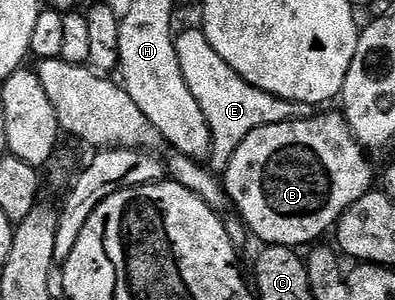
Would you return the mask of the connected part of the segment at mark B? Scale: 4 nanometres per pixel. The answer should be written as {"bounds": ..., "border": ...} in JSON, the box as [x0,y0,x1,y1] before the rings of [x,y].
{"bounds":[224,110,376,250],"border":[[[322,110],[317,114],[311,114],[304,117],[302,120],[289,120],[288,122],[280,122],[279,124],[269,124],[268,126],[260,126],[256,130],[252,130],[252,134],[248,134],[248,138],[244,138],[244,142],[240,142],[240,146],[236,150],[236,154],[232,154],[232,158],[228,162],[224,173],[224,187],[231,205],[235,204],[238,207],[237,215],[242,223],[249,229],[249,235],[256,238],[259,236],[266,246],[277,246],[279,248],[292,248],[295,250],[301,249],[301,244],[305,246],[313,245],[326,231],[333,229],[338,223],[338,219],[345,214],[350,204],[354,204],[360,198],[364,198],[366,192],[371,191],[376,184],[376,168],[370,165],[370,160],[367,153],[364,151],[358,139],[352,134],[352,130],[348,126],[345,116],[341,111],[326,112],[330,110]]]}

